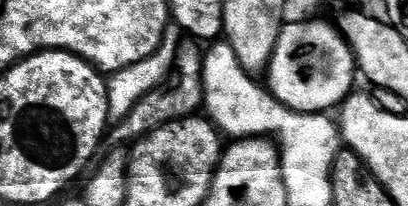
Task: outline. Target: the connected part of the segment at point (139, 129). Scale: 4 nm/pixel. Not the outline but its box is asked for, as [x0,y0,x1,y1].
[108,40,206,144]

